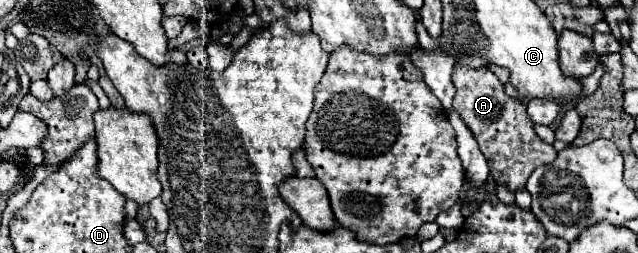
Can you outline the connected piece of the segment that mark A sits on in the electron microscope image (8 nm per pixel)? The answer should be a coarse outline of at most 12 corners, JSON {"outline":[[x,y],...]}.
{"outline":[[454,65],[454,109],[496,185],[524,189],[556,149],[488,69]]}

